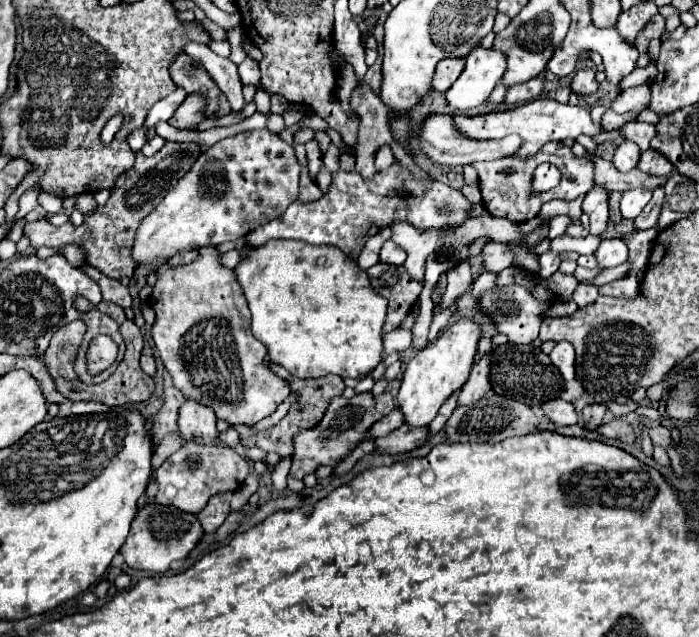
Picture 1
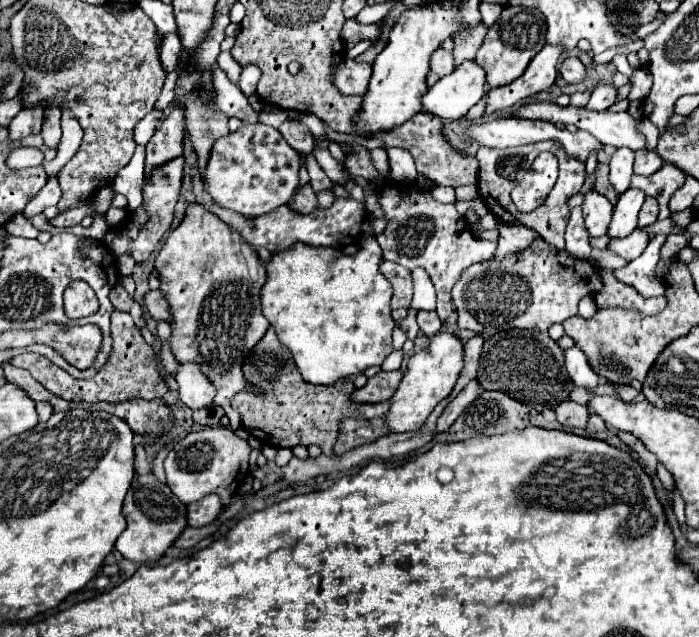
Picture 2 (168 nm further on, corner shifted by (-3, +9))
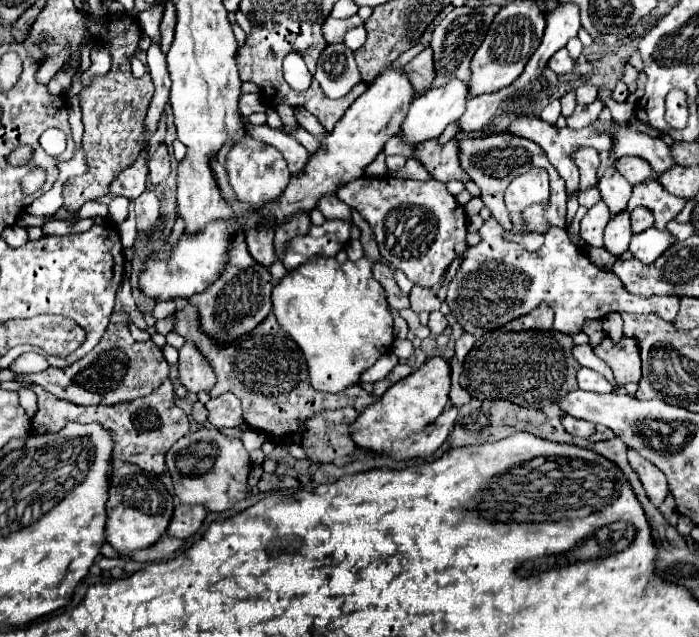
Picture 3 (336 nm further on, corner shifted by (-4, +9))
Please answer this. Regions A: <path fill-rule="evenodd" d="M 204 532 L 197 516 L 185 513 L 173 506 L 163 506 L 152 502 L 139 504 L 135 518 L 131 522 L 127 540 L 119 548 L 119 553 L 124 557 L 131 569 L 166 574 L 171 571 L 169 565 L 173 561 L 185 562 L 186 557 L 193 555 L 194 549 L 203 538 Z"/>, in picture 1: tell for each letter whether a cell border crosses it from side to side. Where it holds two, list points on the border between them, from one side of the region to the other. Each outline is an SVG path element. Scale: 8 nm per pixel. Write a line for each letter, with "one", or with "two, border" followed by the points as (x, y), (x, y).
A: one

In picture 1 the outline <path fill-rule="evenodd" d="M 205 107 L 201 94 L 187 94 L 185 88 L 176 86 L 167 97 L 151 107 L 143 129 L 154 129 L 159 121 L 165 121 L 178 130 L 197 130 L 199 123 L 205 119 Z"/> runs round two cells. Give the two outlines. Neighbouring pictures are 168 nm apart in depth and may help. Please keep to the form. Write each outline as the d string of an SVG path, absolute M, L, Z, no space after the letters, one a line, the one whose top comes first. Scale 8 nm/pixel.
M176 86L167 97L157 101L149 110L145 118L143 129L154 129L159 121L166 122L171 119L175 110L187 98L187 91L182 86Z
M187 94L187 98L169 121L169 125L178 130L197 130L197 126L205 119L205 99L201 94Z

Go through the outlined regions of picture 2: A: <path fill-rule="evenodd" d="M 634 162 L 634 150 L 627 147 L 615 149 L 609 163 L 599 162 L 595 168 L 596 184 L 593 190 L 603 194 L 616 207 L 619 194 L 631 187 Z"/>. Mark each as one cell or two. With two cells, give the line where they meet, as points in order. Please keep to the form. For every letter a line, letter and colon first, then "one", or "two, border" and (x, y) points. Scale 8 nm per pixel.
A: two, border (609, 163), (608, 181), (618, 194)

